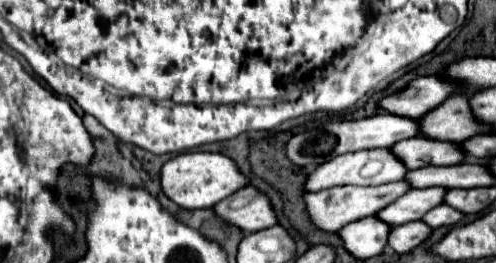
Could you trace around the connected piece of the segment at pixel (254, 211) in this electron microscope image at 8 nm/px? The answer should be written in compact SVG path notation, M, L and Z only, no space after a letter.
M251 184L221 200L213 206L213 210L229 224L239 226L243 232L257 232L277 224L277 214L271 200Z

